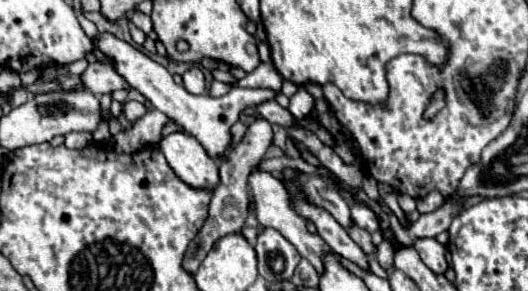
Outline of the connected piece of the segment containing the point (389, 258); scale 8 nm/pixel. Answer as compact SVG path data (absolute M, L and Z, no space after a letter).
M387 239L377 247L377 261L385 271L393 265L393 251L395 251L395 245L389 243Z

